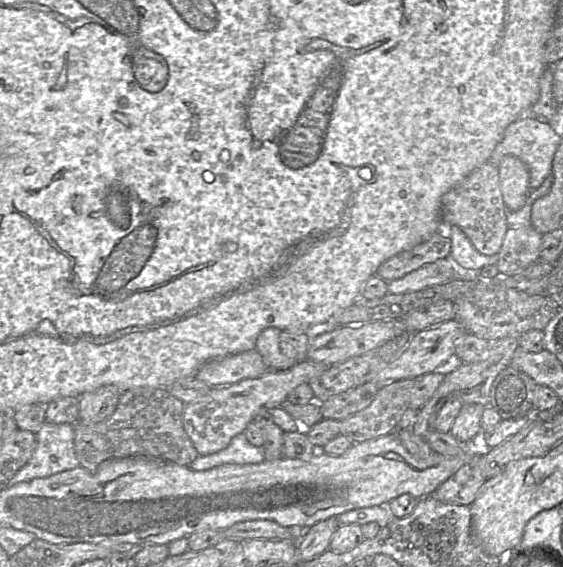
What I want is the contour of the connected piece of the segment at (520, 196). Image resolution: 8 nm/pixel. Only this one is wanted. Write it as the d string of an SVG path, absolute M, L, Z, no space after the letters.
M507 155L501 159L498 170L505 206L511 211L521 209L531 192L528 167L519 158Z

